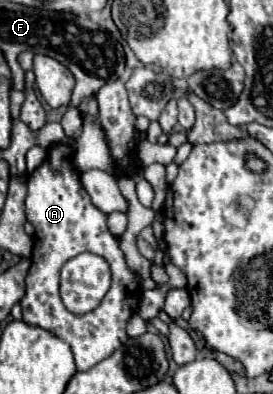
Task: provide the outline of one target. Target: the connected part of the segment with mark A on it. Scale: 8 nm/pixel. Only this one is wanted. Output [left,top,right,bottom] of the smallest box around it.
[21,143,141,371]

